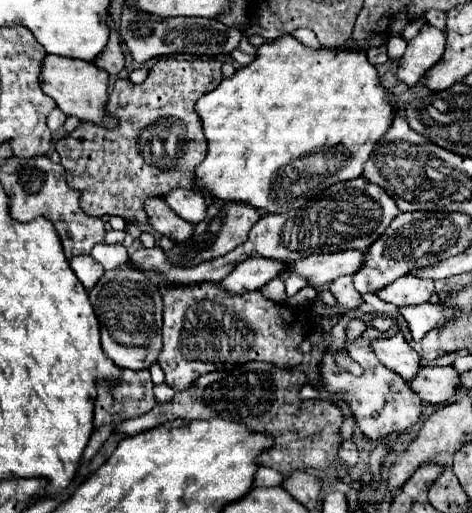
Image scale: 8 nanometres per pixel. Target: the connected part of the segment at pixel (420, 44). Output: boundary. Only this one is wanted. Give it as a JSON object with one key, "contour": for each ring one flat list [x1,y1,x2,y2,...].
{"contour":[[431,24,423,26,419,34,407,42,407,50,399,60,397,76,409,86,417,84,425,76,425,72,439,62,443,50,445,50,445,34]]}

